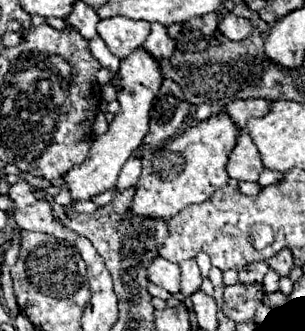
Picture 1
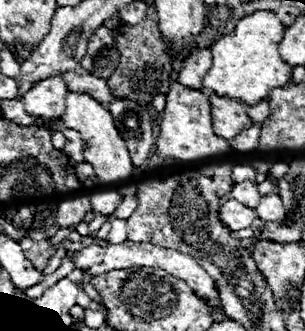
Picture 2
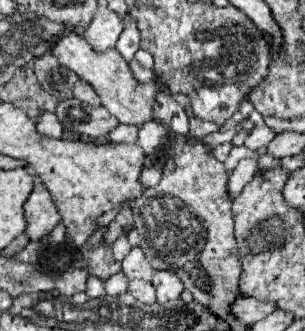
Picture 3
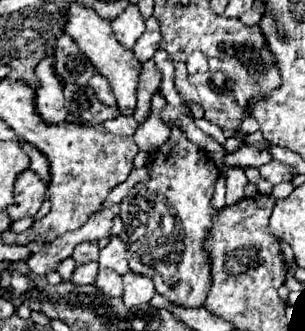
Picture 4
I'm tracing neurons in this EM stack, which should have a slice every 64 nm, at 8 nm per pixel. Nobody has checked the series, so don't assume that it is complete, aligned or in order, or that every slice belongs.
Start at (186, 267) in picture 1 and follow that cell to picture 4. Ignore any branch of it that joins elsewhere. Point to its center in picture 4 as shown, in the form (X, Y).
(112, 257)

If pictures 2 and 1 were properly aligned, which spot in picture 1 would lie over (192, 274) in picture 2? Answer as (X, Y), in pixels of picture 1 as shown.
(103, 286)

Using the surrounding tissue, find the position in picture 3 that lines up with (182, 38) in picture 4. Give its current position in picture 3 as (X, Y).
(157, 34)

